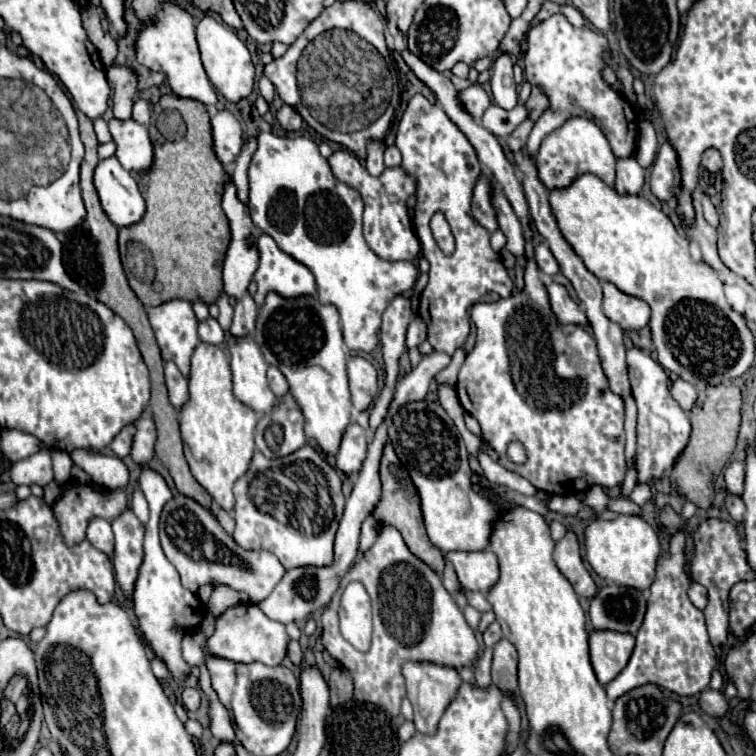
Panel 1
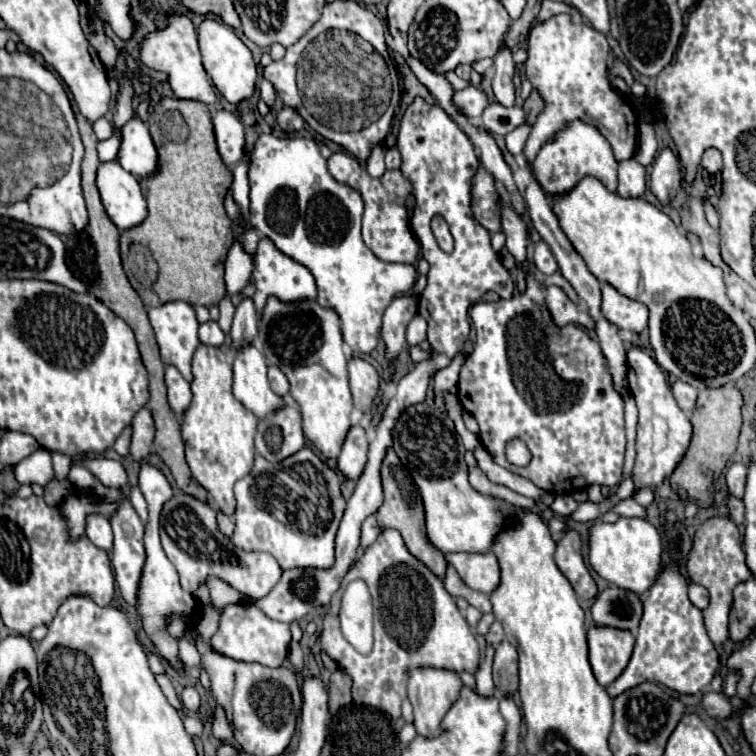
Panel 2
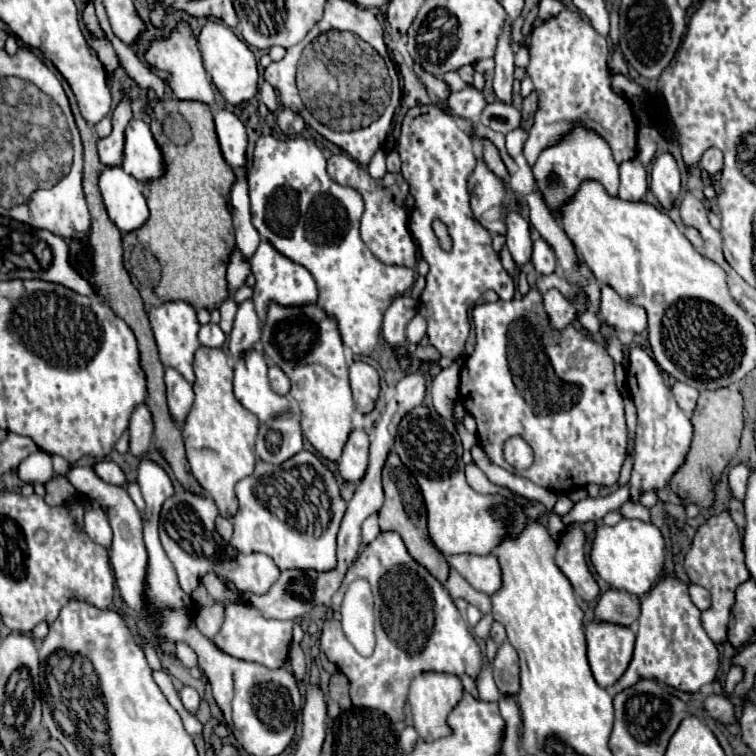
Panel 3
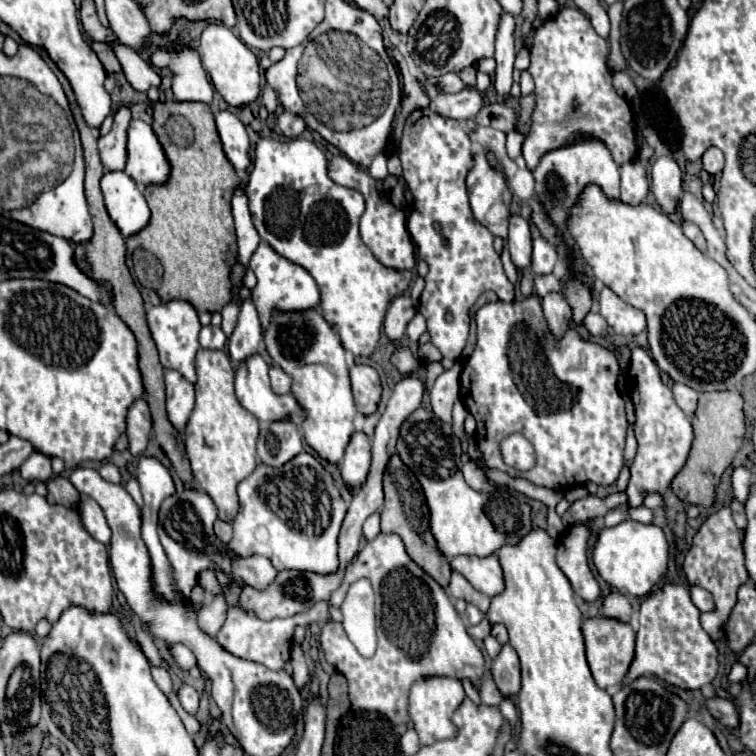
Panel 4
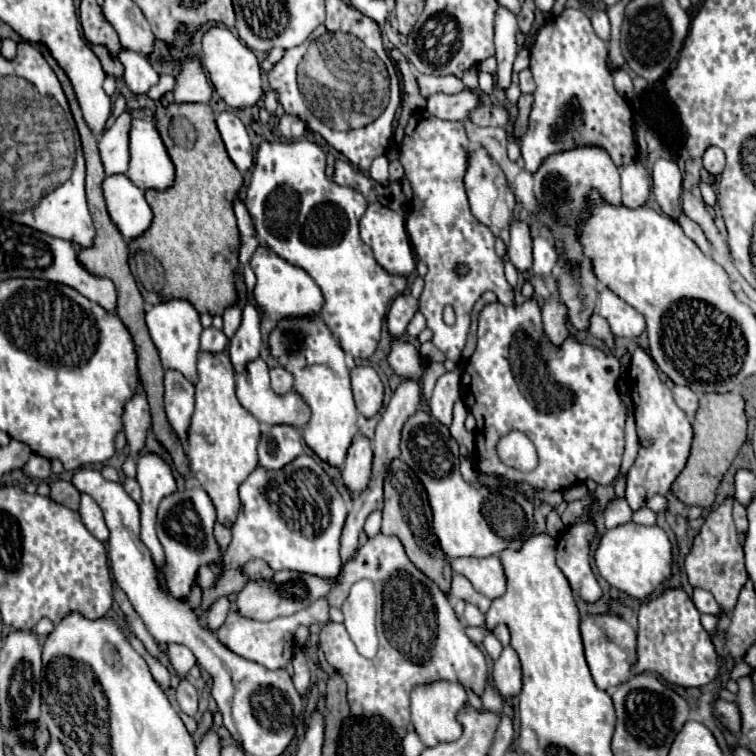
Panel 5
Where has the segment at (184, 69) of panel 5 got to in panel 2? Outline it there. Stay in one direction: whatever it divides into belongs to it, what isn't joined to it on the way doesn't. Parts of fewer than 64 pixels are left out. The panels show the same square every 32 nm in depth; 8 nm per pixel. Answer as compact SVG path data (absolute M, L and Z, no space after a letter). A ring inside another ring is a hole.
M170 12L166 16L166 26L160 30L154 30L144 36L140 44L140 58L144 66L152 70L160 70L168 74L168 84L174 92L176 98L188 98L188 100L198 100L204 104L214 104L216 102L216 92L214 86L208 82L206 70L200 60L200 50L196 42L196 30L190 18L178 12Z

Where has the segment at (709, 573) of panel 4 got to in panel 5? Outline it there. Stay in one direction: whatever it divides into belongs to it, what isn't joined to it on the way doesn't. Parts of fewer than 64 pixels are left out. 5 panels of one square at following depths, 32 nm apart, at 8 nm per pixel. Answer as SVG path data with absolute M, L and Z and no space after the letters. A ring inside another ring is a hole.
M728 498L724 504L718 506L718 510L708 514L700 532L694 538L694 546L692 546L690 554L686 556L686 562L684 562L688 582L696 588L704 588L704 590L712 592L712 596L716 598L716 602L720 606L718 616L702 614L702 626L708 634L716 634L720 616L732 612L732 608L736 606L736 600L738 600L738 592L748 580L748 574L746 574L746 568L744 568L742 542L740 542L738 530L736 530L734 520L732 520L732 502L734 502L734 498Z

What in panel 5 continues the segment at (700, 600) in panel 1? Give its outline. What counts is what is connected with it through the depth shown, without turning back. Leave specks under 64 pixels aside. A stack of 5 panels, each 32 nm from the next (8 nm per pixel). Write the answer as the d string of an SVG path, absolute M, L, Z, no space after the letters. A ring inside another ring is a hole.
M694 588L692 592L692 602L696 604L696 608L702 612L702 614L720 614L720 608L714 600L714 596L702 588Z

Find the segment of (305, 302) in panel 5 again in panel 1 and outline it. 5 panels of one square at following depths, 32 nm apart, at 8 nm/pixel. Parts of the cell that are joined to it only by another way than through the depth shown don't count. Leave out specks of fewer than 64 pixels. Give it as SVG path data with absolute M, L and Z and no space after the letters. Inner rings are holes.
M262 232L256 242L260 248L260 266L254 274L258 284L254 300L258 306L270 290L280 296L302 296L316 292L314 274L304 264L282 252L270 234Z

